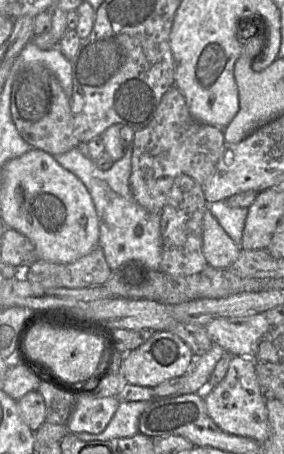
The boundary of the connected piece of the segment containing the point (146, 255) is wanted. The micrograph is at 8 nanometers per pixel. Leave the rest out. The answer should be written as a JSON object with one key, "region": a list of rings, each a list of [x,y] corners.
{"region":[[[132,144],[127,153],[122,158],[116,160],[108,170],[99,169],[92,159],[85,157],[77,148],[53,157],[62,167],[77,176],[88,190],[99,220],[98,246],[102,248],[109,268],[113,271],[125,262],[135,260],[141,262],[148,269],[159,270],[161,261],[160,214],[148,212],[133,197],[129,186],[131,148]]]}

